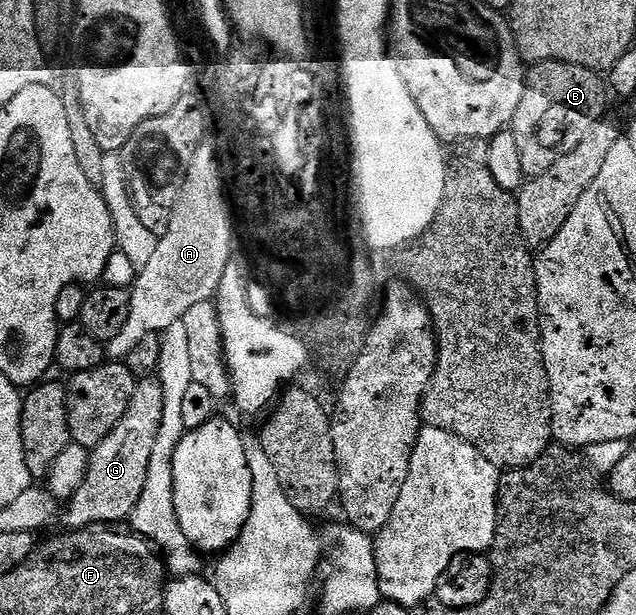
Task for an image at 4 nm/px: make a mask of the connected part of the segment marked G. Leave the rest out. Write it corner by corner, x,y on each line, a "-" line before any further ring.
154,376
144,377
133,391
133,399
129,403
125,415
121,415
121,423
113,427
109,435
103,437
96,449
90,450
91,462
85,475
85,483
77,487
77,491
66,502
64,521
68,530
90,529
92,527
111,527
114,521
126,522
141,499
141,491
145,491
145,479
149,475
149,459
153,459
153,446
157,444
157,431
161,431
161,415
165,415
165,391
163,384

